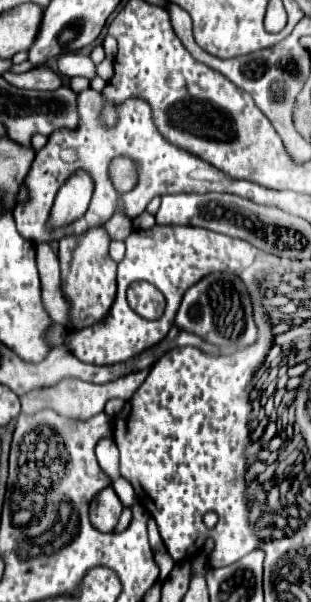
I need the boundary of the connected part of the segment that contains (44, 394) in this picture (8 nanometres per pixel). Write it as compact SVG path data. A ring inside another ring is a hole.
M149 368L127 374L125 378L119 378L115 382L109 384L89 384L83 380L59 380L55 386L49 388L37 388L33 392L27 392L25 396L21 396L21 412L25 414L35 414L41 408L53 408L55 412L59 412L61 416L67 418L77 418L77 420L89 420L91 416L103 412L103 406L109 398L123 398L129 400L133 396L133 392L143 384L143 380L147 378Z

